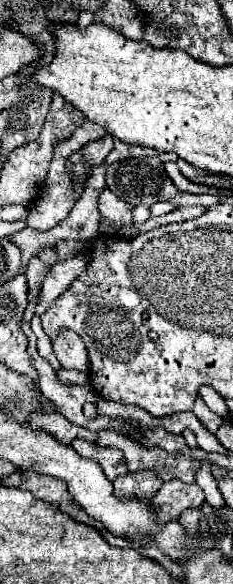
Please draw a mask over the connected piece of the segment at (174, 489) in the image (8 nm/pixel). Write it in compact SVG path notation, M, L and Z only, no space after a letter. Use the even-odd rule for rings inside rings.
M167 481L161 485L151 505L157 509L157 523L177 519L185 509L197 509L205 501L199 485L187 485L183 481Z

